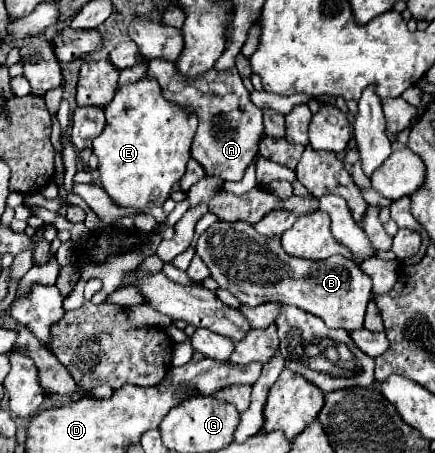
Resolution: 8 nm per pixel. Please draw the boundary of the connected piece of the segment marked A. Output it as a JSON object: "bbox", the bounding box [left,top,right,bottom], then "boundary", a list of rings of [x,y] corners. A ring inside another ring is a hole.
{"bbox":[148,60,262,180],"boundary":[[[150,60],[148,78],[154,78],[168,102],[192,108],[198,114],[198,130],[192,142],[192,158],[196,158],[206,174],[218,176],[220,180],[240,180],[246,166],[252,162],[258,152],[258,140],[262,136],[262,110],[256,108],[250,100],[248,90],[238,76],[238,70],[208,70],[196,80],[184,80],[172,62]]]}

